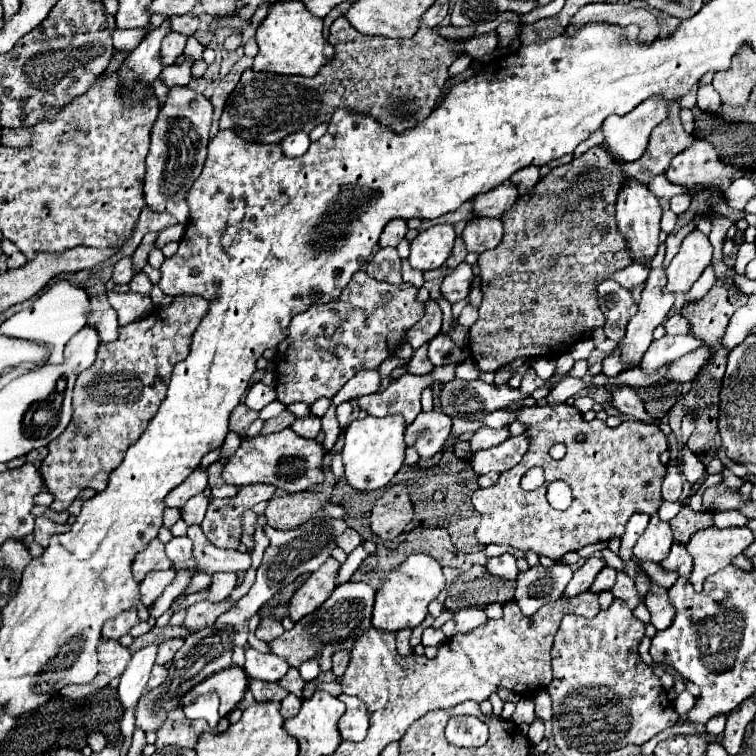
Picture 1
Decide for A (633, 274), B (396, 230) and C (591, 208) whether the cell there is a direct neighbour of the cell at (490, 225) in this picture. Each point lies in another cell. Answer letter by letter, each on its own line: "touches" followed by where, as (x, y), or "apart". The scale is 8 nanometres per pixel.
A: apart
B: apart
C: touches (499, 242)

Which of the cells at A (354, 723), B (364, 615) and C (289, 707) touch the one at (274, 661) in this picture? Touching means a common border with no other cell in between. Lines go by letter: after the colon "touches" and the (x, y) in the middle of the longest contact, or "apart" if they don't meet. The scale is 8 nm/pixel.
A: apart
B: touches (281, 657)
C: apart

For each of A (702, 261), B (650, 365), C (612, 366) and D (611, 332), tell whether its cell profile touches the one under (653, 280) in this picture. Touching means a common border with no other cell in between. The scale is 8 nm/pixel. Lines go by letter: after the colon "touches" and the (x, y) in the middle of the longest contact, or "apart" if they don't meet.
A: touches (666, 281)
B: touches (645, 352)
C: touches (620, 358)
D: touches (628, 321)

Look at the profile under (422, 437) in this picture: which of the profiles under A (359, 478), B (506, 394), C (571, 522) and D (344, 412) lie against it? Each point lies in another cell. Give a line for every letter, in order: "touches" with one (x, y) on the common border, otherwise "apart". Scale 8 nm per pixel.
A: touches (405, 436)
B: touches (445, 413)
C: apart
D: apart

